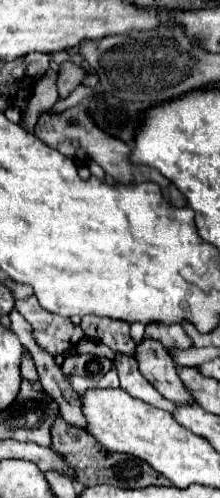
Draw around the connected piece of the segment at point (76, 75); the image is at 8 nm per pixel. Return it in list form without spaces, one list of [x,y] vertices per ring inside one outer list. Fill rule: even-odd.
[[[64,62],[60,66],[60,76],[58,76],[58,93],[60,99],[66,99],[66,96],[82,84],[82,80],[87,77],[85,70],[72,62]]]

